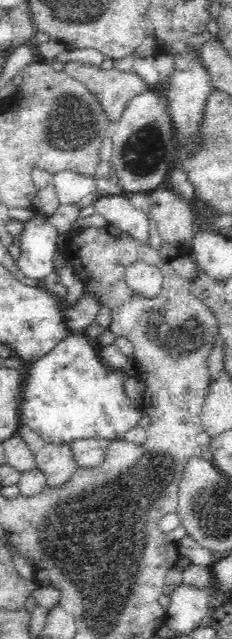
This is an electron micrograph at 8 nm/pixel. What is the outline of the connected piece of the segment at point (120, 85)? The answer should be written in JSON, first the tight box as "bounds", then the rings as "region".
{"bounds":[65,63,145,123],"region":[[[65,63],[65,71],[87,85],[89,91],[93,91],[103,105],[107,117],[117,123],[129,105],[129,101],[135,95],[141,95],[145,91],[145,83],[139,75],[113,69],[101,69],[95,65],[83,65],[83,63]]]}

